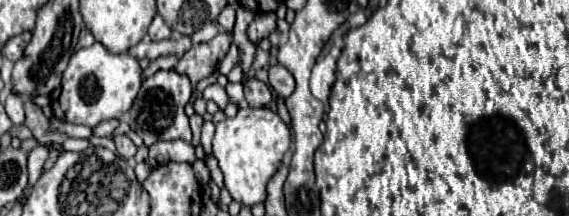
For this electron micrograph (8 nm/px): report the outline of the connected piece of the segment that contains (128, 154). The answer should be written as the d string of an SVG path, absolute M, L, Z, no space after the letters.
M115 134L113 136L113 140L115 140L115 146L117 146L117 152L119 152L119 156L121 158L125 158L125 160L129 160L129 158L133 158L135 156L135 144L129 140L129 136L125 136L125 134Z

